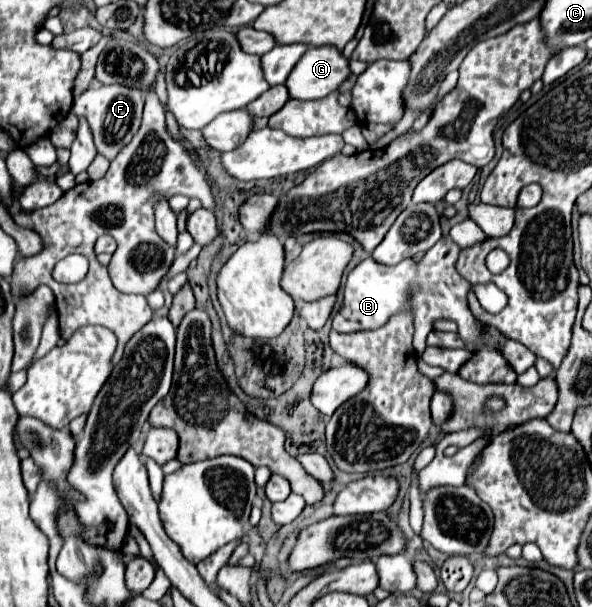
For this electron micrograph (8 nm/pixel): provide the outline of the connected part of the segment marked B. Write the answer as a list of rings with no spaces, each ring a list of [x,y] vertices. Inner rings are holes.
[[[443,236],[431,250],[425,252],[421,260],[407,258],[395,266],[385,266],[375,262],[373,258],[365,258],[361,264],[357,264],[345,282],[345,294],[343,294],[343,306],[333,318],[333,330],[349,334],[359,330],[375,330],[385,326],[395,314],[411,312],[413,324],[415,324],[415,348],[421,354],[425,350],[425,338],[433,330],[435,320],[453,320],[459,324],[461,340],[469,350],[497,350],[503,354],[503,358],[513,366],[517,374],[525,372],[535,362],[535,354],[525,348],[521,342],[515,342],[507,336],[501,336],[497,328],[481,324],[467,306],[467,292],[469,282],[457,272],[455,262],[459,258],[461,248],[449,240],[449,236]]]

